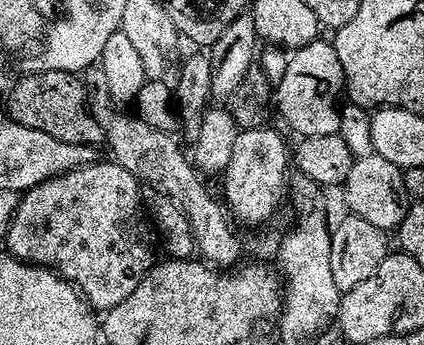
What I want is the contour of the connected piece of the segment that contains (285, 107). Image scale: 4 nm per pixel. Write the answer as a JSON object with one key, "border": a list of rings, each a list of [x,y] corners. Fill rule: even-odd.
{"border":[[[314,38],[302,48],[296,49],[287,62],[287,71],[275,86],[275,108],[286,119],[288,127],[297,131],[298,137],[311,134],[338,134],[341,129],[341,112],[337,109],[337,99],[342,99],[345,86],[343,66],[339,62],[339,54],[335,54],[332,43],[328,39]]]}

